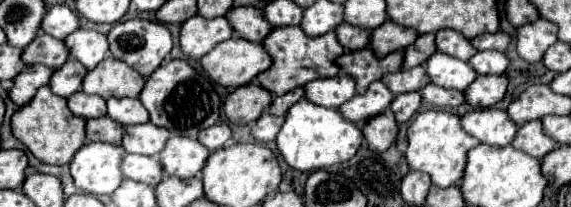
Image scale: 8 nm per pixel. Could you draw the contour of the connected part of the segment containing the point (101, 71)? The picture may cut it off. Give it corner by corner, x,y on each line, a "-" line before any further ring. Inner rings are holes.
106,58
94,70
90,70
82,80
82,90
86,94
96,94
104,100
108,98
138,98
144,82
130,66
120,60

